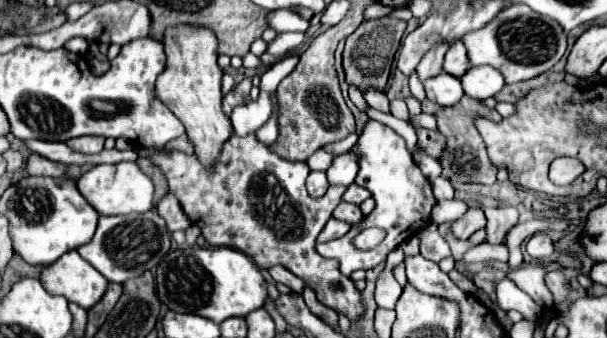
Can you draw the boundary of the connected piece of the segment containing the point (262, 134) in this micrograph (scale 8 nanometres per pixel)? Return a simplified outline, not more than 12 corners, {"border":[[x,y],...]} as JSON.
{"border":[[273,96],[275,112],[265,126],[255,132],[263,144],[273,144],[277,138],[277,100]]}

